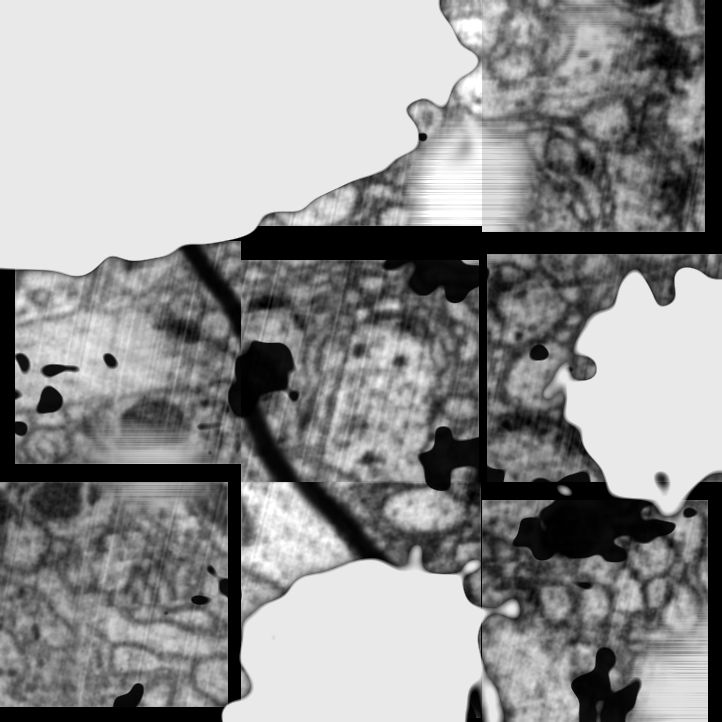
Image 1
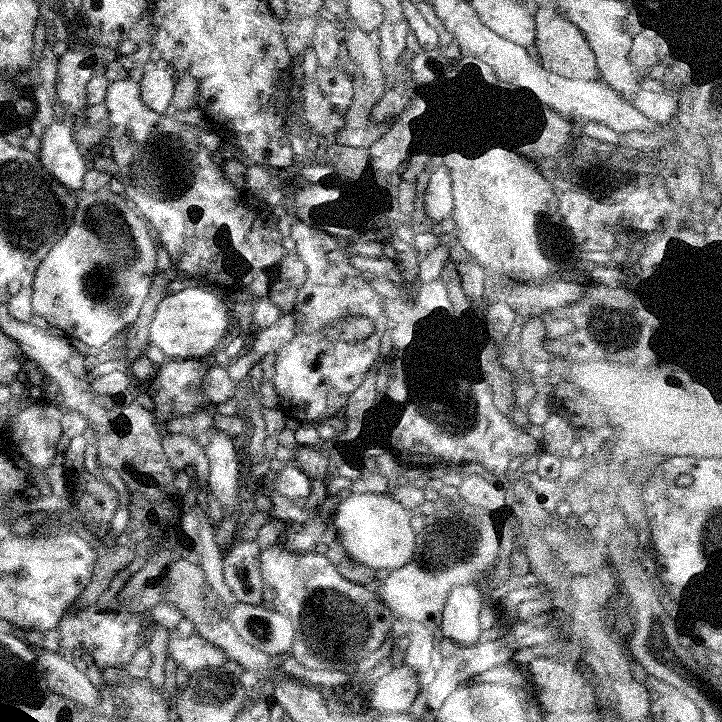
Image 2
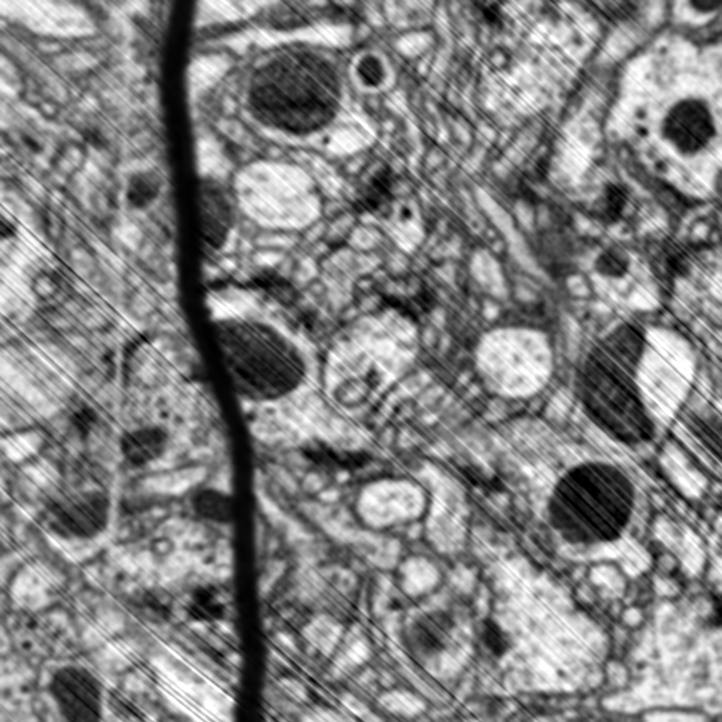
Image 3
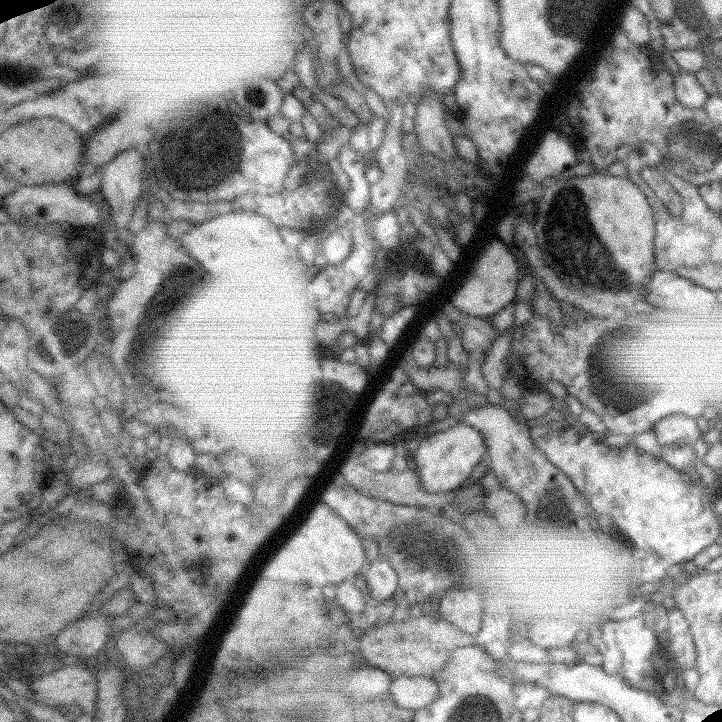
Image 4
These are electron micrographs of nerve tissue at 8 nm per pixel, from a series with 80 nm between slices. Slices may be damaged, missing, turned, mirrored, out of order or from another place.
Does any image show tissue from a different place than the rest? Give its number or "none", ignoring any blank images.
none

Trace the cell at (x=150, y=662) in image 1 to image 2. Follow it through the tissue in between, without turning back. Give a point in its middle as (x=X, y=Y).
(x=658, y=106)

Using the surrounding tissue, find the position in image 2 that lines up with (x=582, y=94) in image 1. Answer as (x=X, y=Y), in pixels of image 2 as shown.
(x=65, y=560)

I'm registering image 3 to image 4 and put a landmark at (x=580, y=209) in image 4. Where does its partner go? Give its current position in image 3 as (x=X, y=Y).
(x=633, y=349)

